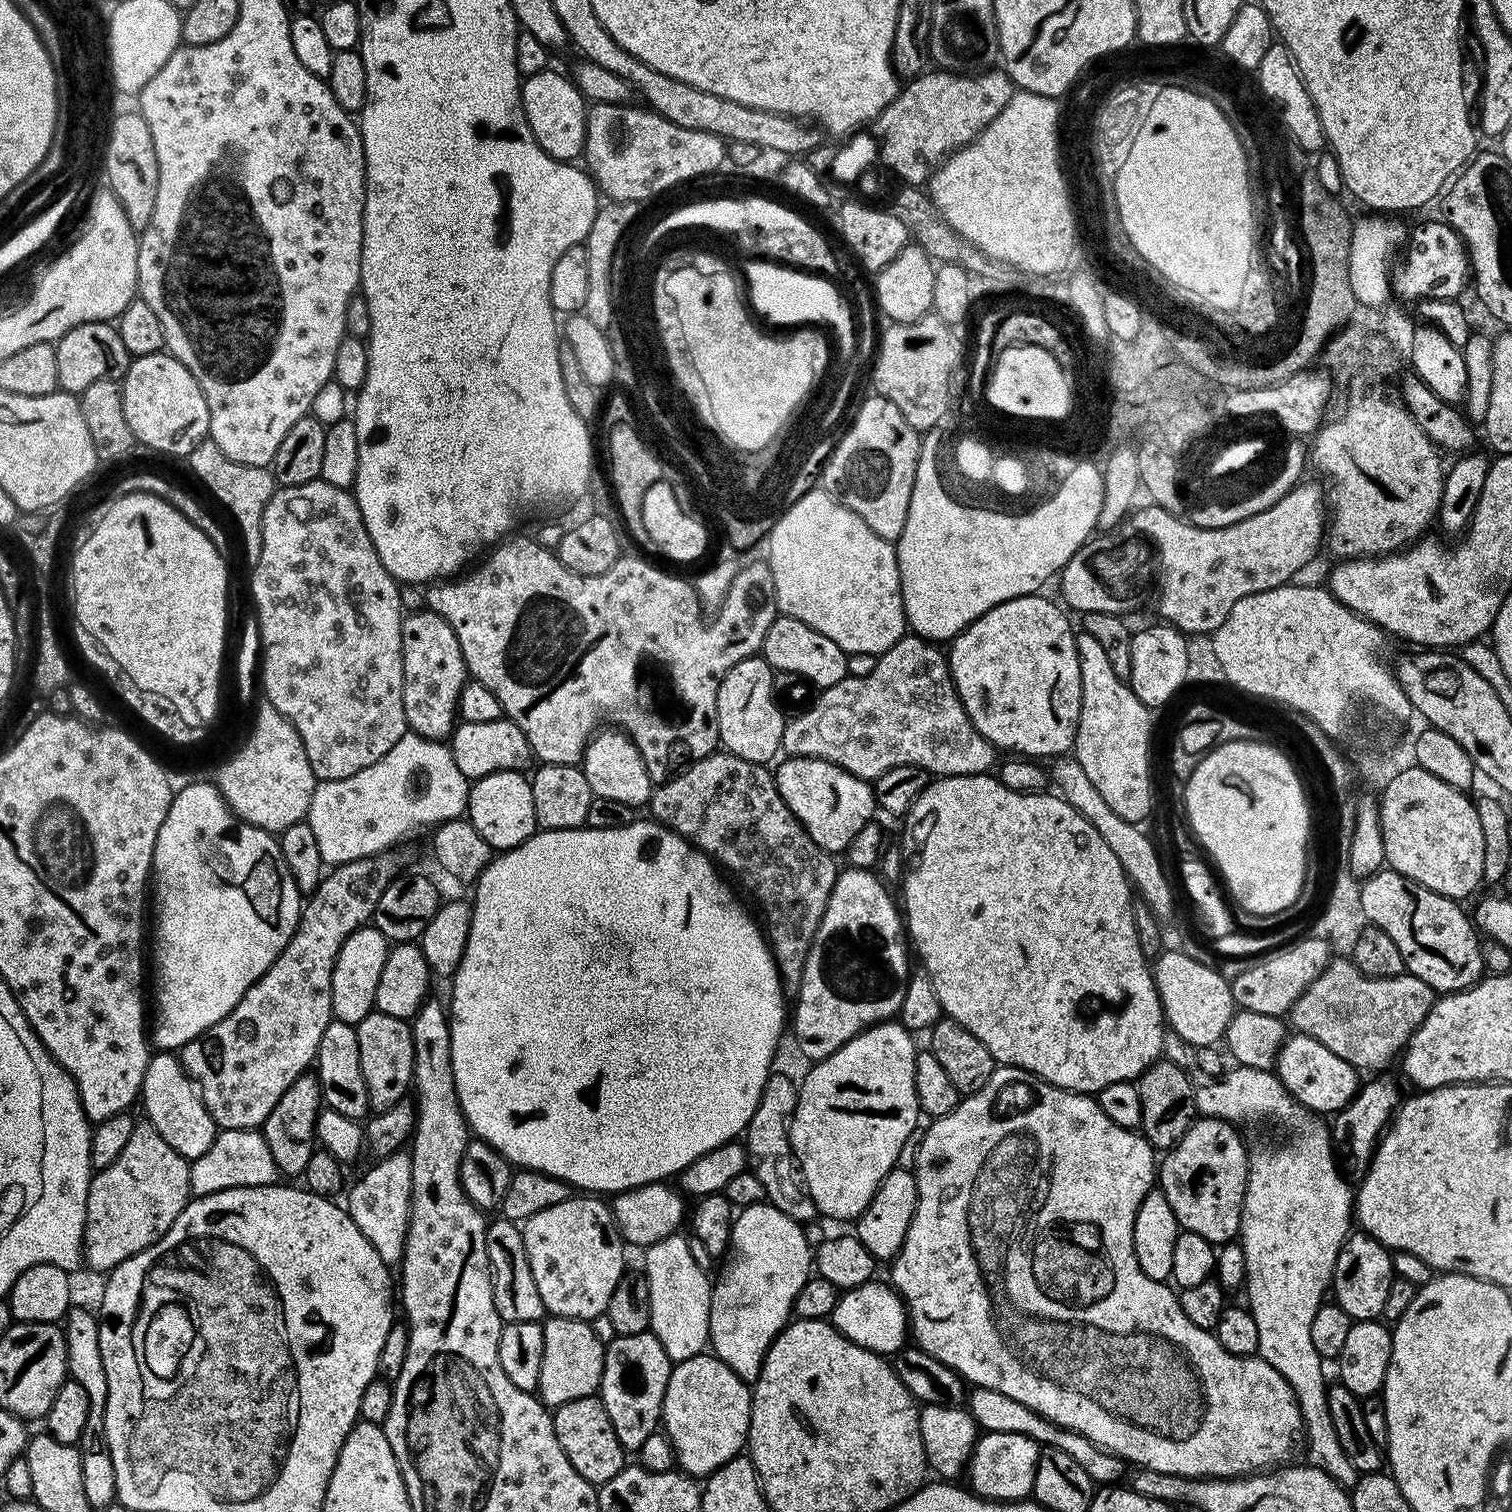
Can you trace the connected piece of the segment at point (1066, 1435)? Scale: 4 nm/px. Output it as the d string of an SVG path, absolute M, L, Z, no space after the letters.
M973 1387L966 1400L966 1407L976 1419L977 1429L984 1432L997 1432L998 1434L1022 1434L1026 1438L1036 1441L1041 1446L1051 1446L1070 1454L1086 1474L1100 1486L1112 1486L1117 1483L1120 1476L1121 1457L1113 1452L1105 1452L1090 1438L1078 1434L1074 1430L1060 1428L1054 1422L1042 1418L1034 1410L1022 1406L1022 1402L1014 1402L1014 1398L1006 1398L1006 1394L998 1394L998 1390L986 1390L985 1388Z

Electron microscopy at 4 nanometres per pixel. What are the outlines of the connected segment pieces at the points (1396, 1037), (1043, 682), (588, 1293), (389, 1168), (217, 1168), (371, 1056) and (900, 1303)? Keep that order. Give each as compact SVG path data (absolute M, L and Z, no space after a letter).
M1336 958L1329 959L1327 966L1322 970L1322 974L1318 974L1318 978L1314 978L1314 982L1310 982L1310 986L1299 996L1294 1002L1290 1013L1292 1019L1293 1029L1296 1032L1305 1032L1308 1036L1313 1036L1318 1042L1322 1042L1322 1046L1326 1046L1326 1050L1334 1050L1334 1054L1338 1054L1338 1058L1342 1058L1346 1062L1350 1062L1358 1070L1364 1068L1382 1068L1384 1070L1392 1059L1399 1057L1404 1049L1408 1046L1408 1039L1416 1033L1416 1028L1426 1018L1426 1014L1432 1008L1434 1003L1434 993L1430 986L1426 986L1426 982L1422 982L1422 978L1411 974L1402 976L1364 976L1357 970L1356 965L1352 963L1351 959L1344 958L1344 960L1336 960Z
M1044 594L1019 596L1013 600L1002 602L998 606L994 606L986 614L982 614L969 628L963 628L951 641L950 647L952 649L947 649L946 652L948 669L952 675L956 693L970 718L970 722L976 727L978 734L982 734L982 738L989 740L998 750L1004 751L1005 748L1008 754L1019 754L1024 758L1036 758L1032 756L1060 758L1073 751L1075 732L1078 730L1079 710L1082 706L1082 679L1079 673L1079 656L1076 650L1077 633L1072 632L1072 624L1068 621L1069 613L1059 603L1057 604L1051 604L1044 597Z
M573 1194L566 1202L558 1202L558 1206L549 1206L547 1210L538 1210L538 1214L523 1221L526 1258L530 1262L530 1274L534 1274L538 1294L542 1294L545 1313L589 1322L596 1316L603 1316L608 1310L610 1294L614 1294L614 1286L618 1286L620 1279L626 1275L626 1245L616 1229L611 1207L600 1200L603 1199L592 1194Z
M399 1150L389 1153L383 1159L377 1159L374 1164L376 1165L373 1168L365 1170L364 1177L352 1189L351 1187L347 1189L349 1192L346 1211L348 1217L354 1222L354 1226L362 1230L366 1242L370 1242L374 1250L378 1250L378 1258L382 1258L384 1264L396 1266L403 1261L404 1243L408 1233L408 1211L412 1205L412 1158L407 1151Z
M233 1128L221 1131L215 1142L197 1160L191 1161L190 1192L193 1197L214 1194L231 1188L253 1188L277 1183L278 1171L263 1135L259 1131Z
M373 1010L354 1027L358 1034L358 1055L362 1058L362 1078L366 1078L368 1107L373 1113L384 1112L405 1099L413 1087L414 1038L411 1023Z
M880 1278L868 1280L857 1288L841 1291L840 1301L834 1306L830 1323L846 1338L850 1338L854 1346L862 1346L885 1358L905 1347L910 1336L908 1310L904 1307L904 1299L891 1283L884 1281L883 1284Z

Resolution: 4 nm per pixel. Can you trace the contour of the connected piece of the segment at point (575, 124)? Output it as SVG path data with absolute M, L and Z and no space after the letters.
M545 70L533 76L523 77L520 97L526 114L526 122L542 150L555 160L572 162L583 153L586 130L586 101L575 83L567 75Z

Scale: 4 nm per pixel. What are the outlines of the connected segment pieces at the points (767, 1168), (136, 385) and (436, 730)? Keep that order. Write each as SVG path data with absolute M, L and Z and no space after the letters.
M778 1072L771 1073L763 1087L762 1098L754 1118L748 1123L744 1132L744 1145L747 1150L747 1161L751 1171L762 1182L769 1203L799 1224L807 1224L817 1217L816 1204L807 1194L804 1177L800 1175L788 1129L794 1110L797 1109L799 1087L790 1077Z
M167 351L135 357L123 378L126 422L134 430L137 441L168 456L187 457L208 436L210 410L206 398L190 370Z
M423 610L413 616L405 615L402 620L402 650L404 651L404 689L402 706L406 710L406 722L409 729L424 736L427 740L447 741L454 731L460 707L460 691L469 679L468 667L460 649L454 630L437 612Z

